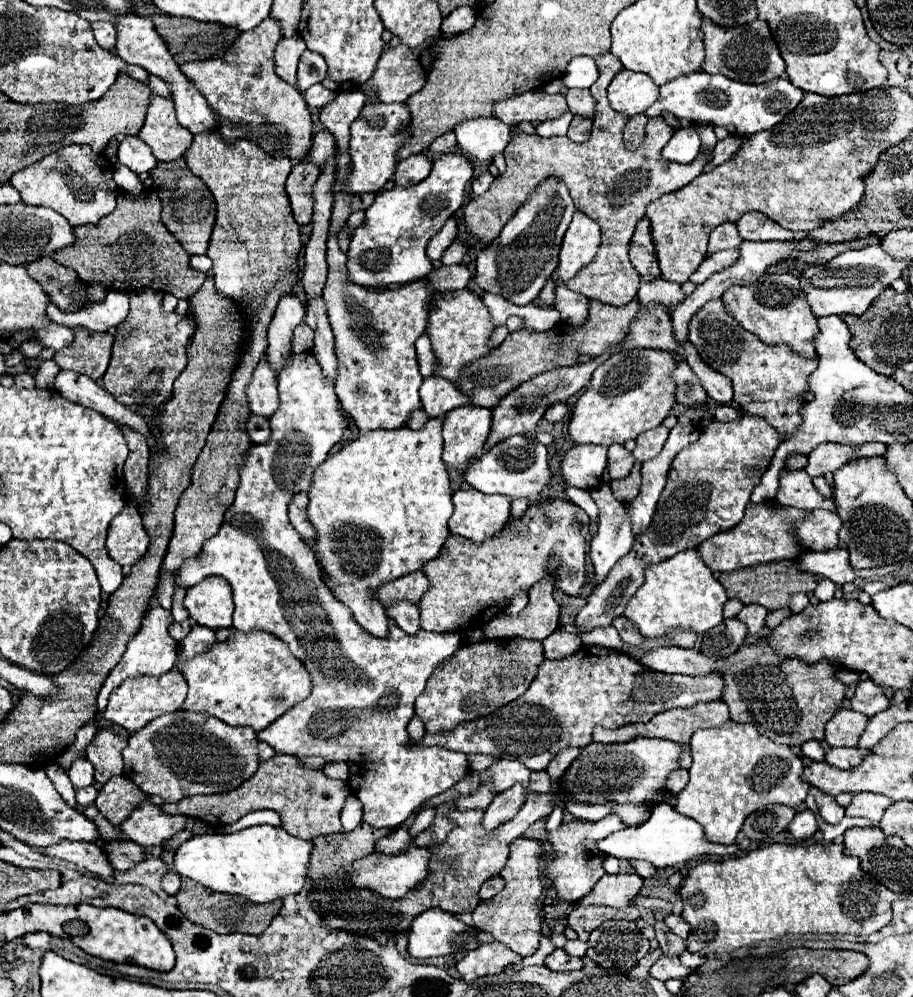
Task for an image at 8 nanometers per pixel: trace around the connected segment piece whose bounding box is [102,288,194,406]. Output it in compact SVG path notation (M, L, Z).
M144 288L140 292L130 294L130 314L124 320L124 326L120 324L114 334L114 348L112 358L106 374L102 376L104 388L118 396L128 394L136 390L136 386L146 380L154 368L160 368L162 380L158 384L156 394L152 396L152 406L164 404L172 396L172 384L178 378L178 374L186 368L186 344L190 342L194 332L194 324L188 316L178 316L176 312L166 314L162 310L162 294L154 292L152 288Z

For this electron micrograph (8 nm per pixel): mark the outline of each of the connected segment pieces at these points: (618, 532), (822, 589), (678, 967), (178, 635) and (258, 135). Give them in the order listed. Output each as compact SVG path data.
M598 484L596 488L592 488L590 496L592 496L592 500L598 504L598 508L600 508L598 534L592 538L592 544L590 544L590 558L592 558L594 570L596 570L596 580L602 582L604 576L610 572L610 568L612 568L622 556L626 556L626 554L632 550L634 532L632 532L632 522L630 522L630 516L628 516L628 512L626 512L626 506L612 496L608 484Z
M820 580L814 590L814 596L818 600L830 600L830 598L834 598L834 590L836 590L836 584L832 580Z
M660 956L652 968L650 968L650 976L656 978L656 980L670 980L670 978L678 978L678 980L684 980L692 970L690 968L684 968L678 960L678 956Z
M188 618L188 620L184 620L184 622L172 622L170 626L168 626L168 632L170 632L170 636L174 638L174 640L182 640L188 632L190 632L190 628L192 628L192 620Z
M268 16L258 28L242 32L221 58L186 62L180 68L220 116L218 130L226 140L248 138L272 156L288 156L298 162L306 158L312 144L312 116L302 92L276 76L274 48L282 38L280 26Z

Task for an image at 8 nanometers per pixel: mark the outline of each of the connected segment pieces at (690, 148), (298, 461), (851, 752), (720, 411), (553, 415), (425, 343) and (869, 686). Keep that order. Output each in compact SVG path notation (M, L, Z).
M694 126L680 128L680 130L674 132L670 142L664 146L662 154L664 154L666 160L688 164L700 154L700 144L702 142L700 142L700 136L698 136Z
M312 352L294 354L284 372L278 374L278 384L280 406L270 416L270 440L266 444L252 446L244 454L244 466L240 466L240 484L234 504L226 510L218 534L204 542L202 554L184 562L176 574L176 586L180 586L180 578L192 578L190 582L198 584L208 576L222 576L232 586L236 604L232 626L240 632L262 630L280 638L288 644L290 652L304 664L304 668L308 668L312 678L312 694L296 704L296 708L284 712L280 720L274 720L268 728L264 728L264 732L258 734L258 740L268 742L280 754L292 754L298 758L322 756L326 760L342 760L349 766L352 792L360 792L360 802L364 800L364 822L370 826L396 824L396 820L384 820L384 816L380 816L380 804L384 804L384 800L392 800L392 804L400 804L400 800L416 800L416 804L422 804L424 800L446 792L468 772L466 754L452 752L444 746L412 744L406 730L410 718L414 716L414 700L422 694L430 674L460 648L462 638L456 632L436 634L426 630L410 636L400 628L390 628L388 636L380 640L362 630L362 626L358 626L352 618L350 608L334 598L322 580L312 550L294 532L294 526L288 520L288 504L294 494L308 492L314 470L326 460L332 446L342 440L348 424L342 412L338 412L334 386L324 378L322 368Z
M830 748L826 754L826 762L840 770L848 770L862 762L862 754L858 748Z
M730 404L718 406L716 412L714 412L714 418L716 418L716 420L722 420L722 422L730 422L730 420L736 420L736 418L740 418L740 416L742 416L742 412L740 412L738 408L730 406Z
M554 404L554 406L550 406L550 408L544 412L544 418L546 418L548 422L560 422L560 420L566 416L566 412L568 412L566 404Z
M424 332L424 334L416 340L416 354L418 354L418 364L420 364L422 376L424 376L424 378L434 376L436 370L438 370L438 362L436 362L434 350L432 350L432 346L430 346L428 332Z
M862 680L854 692L854 698L850 700L852 710L862 712L866 716L874 716L890 706L890 700L884 696L882 688L876 686L872 680Z

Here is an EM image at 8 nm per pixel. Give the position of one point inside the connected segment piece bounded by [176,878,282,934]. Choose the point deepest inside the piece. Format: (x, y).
(223, 913)

